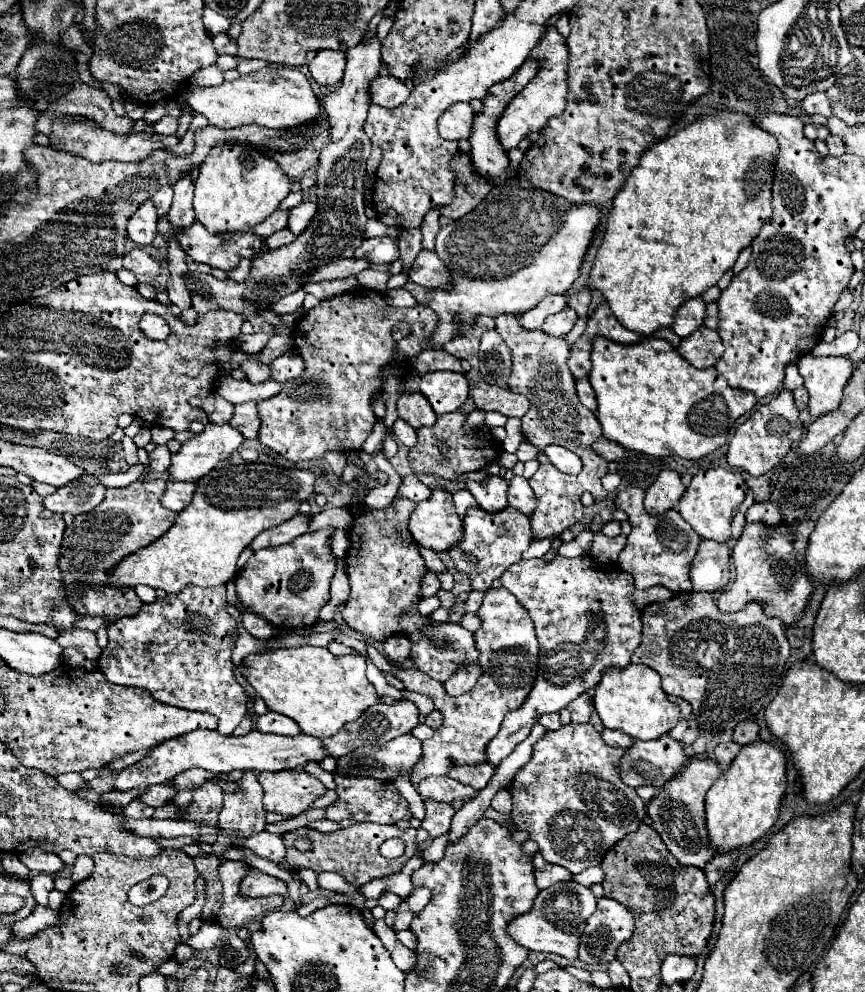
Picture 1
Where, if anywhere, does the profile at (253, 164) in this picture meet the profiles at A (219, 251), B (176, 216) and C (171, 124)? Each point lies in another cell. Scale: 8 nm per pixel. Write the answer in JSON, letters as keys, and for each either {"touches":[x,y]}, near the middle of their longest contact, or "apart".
{"A":{"touches":[220,233]},"B":{"touches":[192,201]},"C":"apart"}

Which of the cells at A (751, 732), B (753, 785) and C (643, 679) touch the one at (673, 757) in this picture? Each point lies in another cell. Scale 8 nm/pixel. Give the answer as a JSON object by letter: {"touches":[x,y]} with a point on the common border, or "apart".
{"A":"apart","B":"apart","C":{"touches":[649,739]}}

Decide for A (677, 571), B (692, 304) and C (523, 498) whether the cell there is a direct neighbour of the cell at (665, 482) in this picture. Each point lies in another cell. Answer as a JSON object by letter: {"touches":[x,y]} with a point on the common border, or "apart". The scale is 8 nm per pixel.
{"A":{"touches":[650,512]},"B":"apart","C":"apart"}

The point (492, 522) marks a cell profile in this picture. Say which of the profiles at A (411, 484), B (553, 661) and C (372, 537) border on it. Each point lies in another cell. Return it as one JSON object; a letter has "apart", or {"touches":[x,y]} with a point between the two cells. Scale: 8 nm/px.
{"A":"apart","B":{"touches":[509,567]},"C":"apart"}

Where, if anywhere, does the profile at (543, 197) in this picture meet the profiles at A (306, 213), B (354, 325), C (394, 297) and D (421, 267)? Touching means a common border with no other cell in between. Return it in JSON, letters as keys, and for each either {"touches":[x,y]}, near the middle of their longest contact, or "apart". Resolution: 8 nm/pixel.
{"A":"apart","B":{"touches":[435,325]},"C":{"touches":[411,294]},"D":{"touches":[437,287]}}

